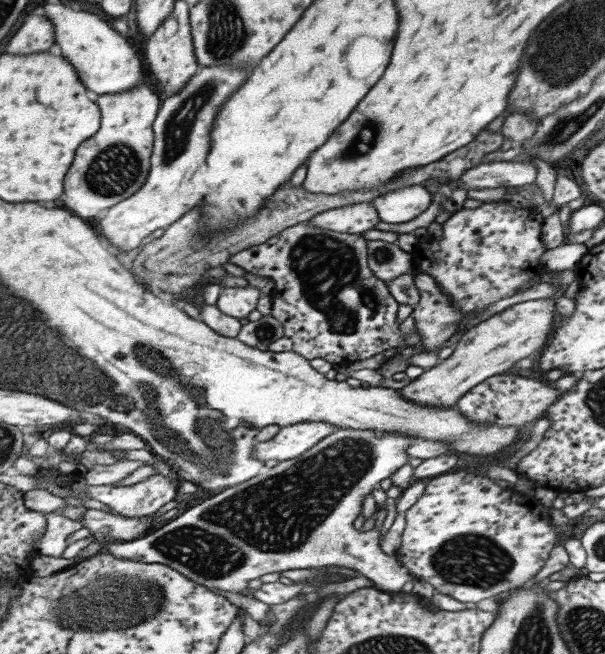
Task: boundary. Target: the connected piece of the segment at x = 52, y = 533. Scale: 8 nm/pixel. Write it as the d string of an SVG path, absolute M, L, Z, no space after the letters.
M48 512L45 517L45 531L41 538L32 543L32 548L40 555L61 557L61 552L67 546L66 537L82 527L81 522L71 520L63 515Z

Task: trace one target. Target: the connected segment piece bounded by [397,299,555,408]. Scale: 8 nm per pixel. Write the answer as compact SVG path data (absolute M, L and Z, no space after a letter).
M527 300L519 302L495 313L467 329L453 346L453 353L436 366L423 371L397 392L419 406L429 408L455 407L460 396L495 374L502 374L513 368L515 362L523 358L534 358L545 346L549 334L554 300Z

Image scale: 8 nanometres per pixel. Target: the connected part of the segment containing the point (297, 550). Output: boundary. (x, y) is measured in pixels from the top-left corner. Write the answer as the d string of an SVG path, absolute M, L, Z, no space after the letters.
M336 429L299 456L278 462L273 467L263 468L257 476L240 485L225 488L219 494L175 516L160 528L151 530L147 535L130 541L104 542L95 555L109 553L113 557L127 560L159 563L205 588L233 594L249 595L249 580L257 580L262 574L331 565L357 571L360 576L365 576L372 582L373 588L397 592L404 582L413 580L413 576L396 559L395 554L387 556L381 551L381 526L358 531L352 524L361 514L361 503L371 495L373 486L389 478L399 466L407 464L409 457L405 450L416 441L415 437L397 431Z

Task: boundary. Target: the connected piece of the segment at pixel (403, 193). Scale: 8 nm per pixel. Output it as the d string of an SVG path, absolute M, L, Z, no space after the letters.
M411 185L385 191L367 203L375 208L380 222L401 224L421 214L429 206L431 195L423 186Z

